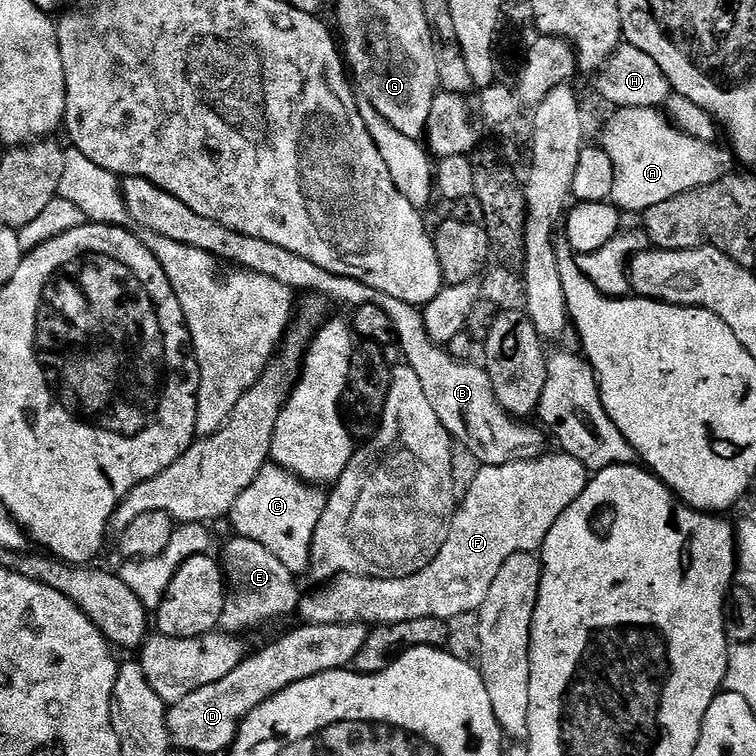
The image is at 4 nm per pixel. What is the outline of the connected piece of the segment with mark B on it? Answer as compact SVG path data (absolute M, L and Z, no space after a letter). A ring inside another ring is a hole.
M127 177L122 187L128 217L134 224L141 224L144 232L162 234L162 238L182 242L182 246L194 246L194 250L206 250L206 254L216 257L217 261L225 265L228 263L228 266L246 272L266 274L266 278L274 278L274 282L282 282L282 286L293 290L300 289L304 294L319 294L325 301L334 300L338 304L348 304L347 306L373 304L390 314L396 340L404 351L403 359L414 370L414 374L418 374L418 382L422 382L422 390L426 390L426 398L430 401L430 406L434 406L438 422L446 426L459 447L461 444L477 460L477 465L502 466L515 460L536 460L545 455L545 433L535 423L528 424L532 422L511 416L501 406L483 367L476 365L475 368L472 364L455 360L448 353L447 347L432 340L424 325L424 313L417 305L407 304L399 298L390 298L390 294L382 294L354 278L330 274L330 270L322 270L322 266L314 266L314 262L298 254L290 254L290 250L282 250L282 246L274 246L274 242L238 234L218 222L210 222L210 218L194 214L194 210L190 210L186 202L178 202L174 194L154 186L154 182L146 178Z

